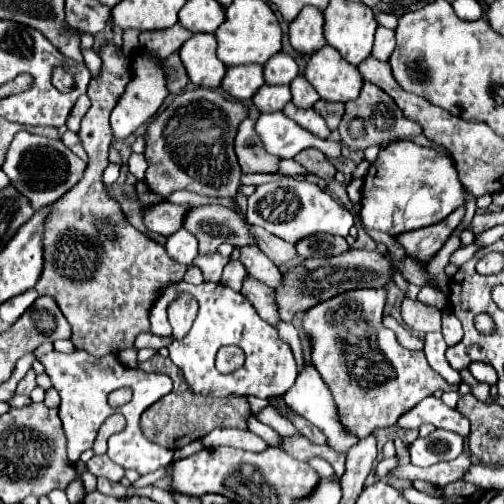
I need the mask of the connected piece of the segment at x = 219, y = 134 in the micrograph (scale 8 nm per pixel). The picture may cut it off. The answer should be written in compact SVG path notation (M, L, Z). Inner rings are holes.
M194 89L180 93L174 103L154 117L146 127L146 183L156 193L166 193L166 197L178 189L186 189L204 197L226 197L234 201L234 209L240 213L240 205L236 203L238 187L240 187L240 165L234 155L234 137L238 131L238 123L246 119L248 109L242 103L226 99L222 93L212 89Z

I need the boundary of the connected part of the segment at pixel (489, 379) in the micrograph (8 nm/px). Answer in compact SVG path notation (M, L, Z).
M472 363L468 369L482 383L488 383L488 385L496 385L498 383L498 375L496 375L494 367L490 367L486 363Z

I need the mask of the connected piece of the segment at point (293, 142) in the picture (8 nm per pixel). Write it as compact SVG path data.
M282 111L260 115L254 127L266 151L270 151L270 155L278 155L280 159L292 159L296 153L308 147L318 147L328 157L340 155L340 143L314 137L312 133L298 127L292 119L288 119Z

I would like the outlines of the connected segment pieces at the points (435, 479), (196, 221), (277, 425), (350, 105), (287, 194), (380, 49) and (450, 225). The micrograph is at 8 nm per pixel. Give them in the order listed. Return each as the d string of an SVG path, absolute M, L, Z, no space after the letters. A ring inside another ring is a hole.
M462 453L458 459L454 459L450 463L436 463L430 467L416 467L416 465L408 463L404 467L392 469L390 473L394 479L408 479L408 481L420 479L420 481L426 481L434 487L446 487L448 483L460 481L466 467L470 467L470 457Z
M222 205L192 207L182 227L196 235L198 253L214 253L220 243L252 243L248 223L236 211ZM238 233L238 237L236 237Z
M272 405L264 407L262 411L258 411L256 413L256 419L260 423L264 423L264 425L270 425L272 429L276 429L284 437L296 437L296 435L300 435L300 431L284 415L280 415Z
M368 81L362 85L362 91L360 91L358 99L346 103L346 113L342 117L342 123L340 123L338 131L342 135L342 143L350 151L364 151L370 145L382 145L386 141L392 141L394 137L416 137L416 135L422 135L422 127L418 127L418 123L414 123L412 119L406 119L402 115L400 107L394 103L394 99L390 95L386 95L380 87L376 87L376 85L368 83ZM352 117L362 117L364 119L364 123L366 123L366 135L364 137L354 139L354 137L348 135L346 129L348 129L348 121Z
M282 179L282 181L260 185L248 197L246 219L254 225L264 227L268 233L278 235L280 239L288 243L298 243L300 239L314 233L330 233L330 235L348 237L348 231L354 225L348 209L340 207L328 191L320 189L316 183L292 181L292 179Z
M378 27L376 37L374 37L374 47L372 47L372 55L376 59L386 61L390 57L390 53L394 51L396 39L394 39L394 29L386 29L386 27Z
M458 207L442 223L434 227L424 227L422 231L406 231L406 235L398 235L396 241L406 249L406 255L418 259L418 263L428 263L434 257L434 253L446 243L446 239L456 229L462 217L464 207Z

